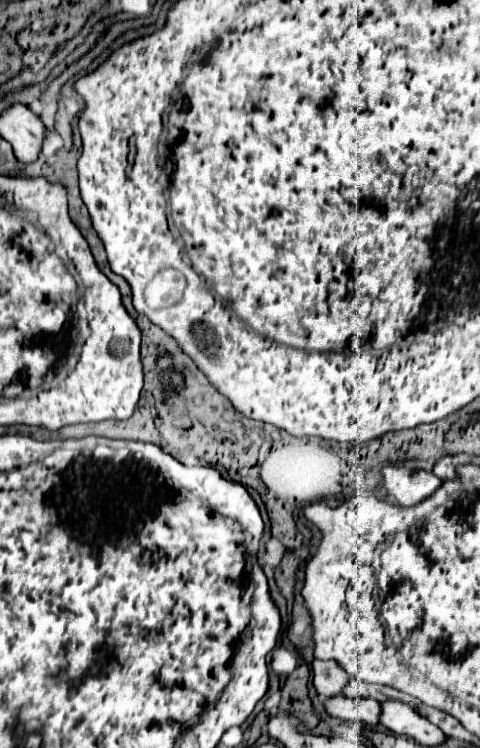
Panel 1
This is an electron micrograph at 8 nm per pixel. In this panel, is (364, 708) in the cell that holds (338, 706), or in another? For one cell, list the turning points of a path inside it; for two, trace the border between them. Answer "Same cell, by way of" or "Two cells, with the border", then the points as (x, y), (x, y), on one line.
Same cell, by way of (351, 713)

